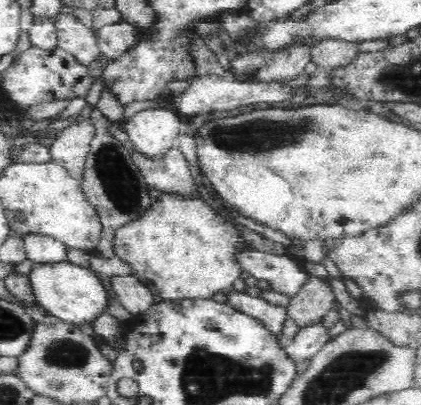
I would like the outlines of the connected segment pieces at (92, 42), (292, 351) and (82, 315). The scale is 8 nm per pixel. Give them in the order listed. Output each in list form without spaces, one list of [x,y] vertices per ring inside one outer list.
[[[65,11],[56,22],[59,47],[74,57],[78,64],[88,67],[100,55],[96,37],[86,25],[82,25]]]
[[[316,320],[312,324],[300,327],[300,331],[294,336],[294,342],[287,347],[288,355],[294,358],[294,361],[300,362],[302,359],[310,359],[318,353],[322,346],[329,342],[330,330],[324,321]]]
[[[69,261],[49,265],[35,264],[29,277],[36,304],[65,323],[75,324],[78,327],[84,324],[94,326],[102,316],[109,315],[108,290],[104,282],[98,278],[98,272],[93,272],[90,268],[84,268]]]

